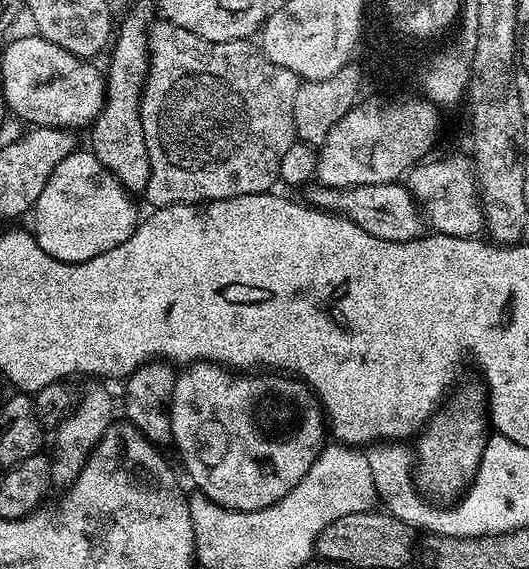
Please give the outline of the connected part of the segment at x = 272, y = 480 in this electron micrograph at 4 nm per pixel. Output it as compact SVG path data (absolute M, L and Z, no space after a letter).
M192 362L187 365L177 375L176 381L174 382L174 394L172 395L172 444L174 448L177 448L180 451L180 456L184 459L184 468L188 471L188 476L193 480L194 483L197 484L199 495L205 496L206 498L210 498L214 503L218 506L222 506L223 508L229 508L230 510L238 510L239 512L253 512L254 510L262 510L266 506L270 506L271 504L276 504L284 495L289 492L291 488L295 486L295 484L300 481L302 477L306 475L306 473L310 470L310 466L315 462L316 457L320 455L321 448L325 447L326 444L326 417L324 415L324 409L320 406L314 406L314 408L320 408L316 412L312 412L312 403L316 401L316 397L313 394L312 390L308 388L304 382L298 378L293 378L288 374L277 374L272 370L244 370L244 371L236 371L230 368L225 368L222 364L214 364L211 362Z

